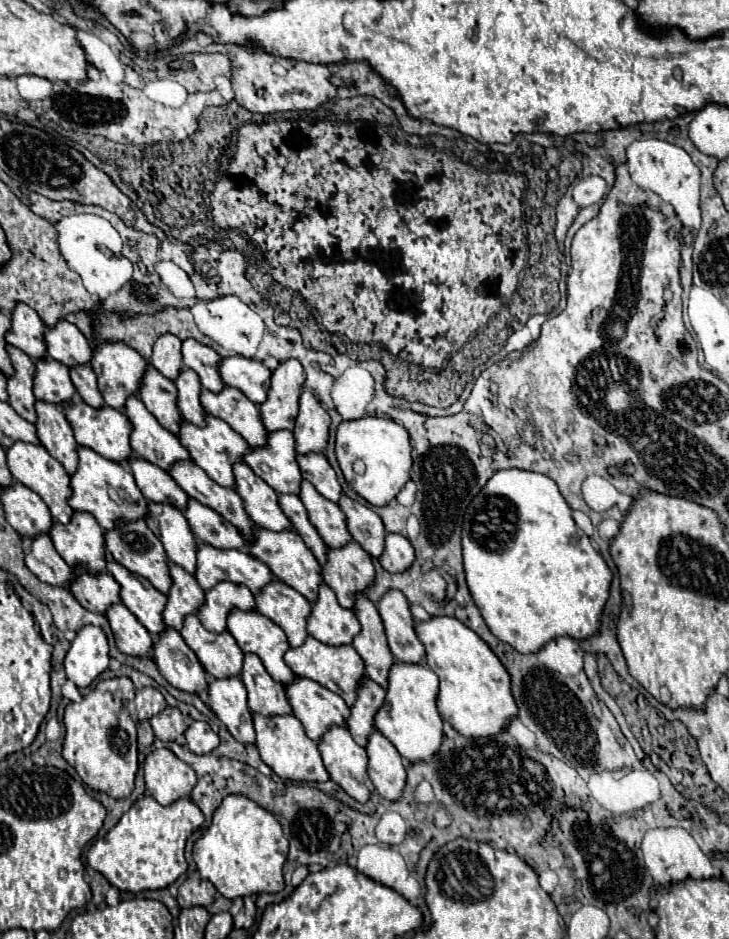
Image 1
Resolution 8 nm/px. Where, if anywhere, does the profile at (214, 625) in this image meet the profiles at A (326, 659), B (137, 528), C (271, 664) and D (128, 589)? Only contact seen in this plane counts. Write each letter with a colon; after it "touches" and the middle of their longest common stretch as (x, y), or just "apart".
A: apart
B: apart
C: touches (235, 609)
D: apart

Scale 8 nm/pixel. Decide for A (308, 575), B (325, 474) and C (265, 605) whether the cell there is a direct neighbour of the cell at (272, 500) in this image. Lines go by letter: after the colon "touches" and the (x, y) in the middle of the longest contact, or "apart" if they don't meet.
A: touches (275, 531)
B: apart
C: apart

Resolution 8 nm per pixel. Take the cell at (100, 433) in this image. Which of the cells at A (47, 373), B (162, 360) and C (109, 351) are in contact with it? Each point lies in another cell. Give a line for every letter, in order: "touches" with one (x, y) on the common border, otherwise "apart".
A: touches (67, 401)
B: apart
C: touches (114, 407)

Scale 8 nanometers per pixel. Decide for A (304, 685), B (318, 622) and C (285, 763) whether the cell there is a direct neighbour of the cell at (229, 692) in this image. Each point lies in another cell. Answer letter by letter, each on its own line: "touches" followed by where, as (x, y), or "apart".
A: apart
B: apart
C: touches (254, 729)

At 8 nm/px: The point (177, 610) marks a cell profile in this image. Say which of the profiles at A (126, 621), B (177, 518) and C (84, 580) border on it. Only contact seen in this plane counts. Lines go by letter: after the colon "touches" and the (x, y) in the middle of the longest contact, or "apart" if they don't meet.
A: apart
B: touches (181, 567)
C: apart

